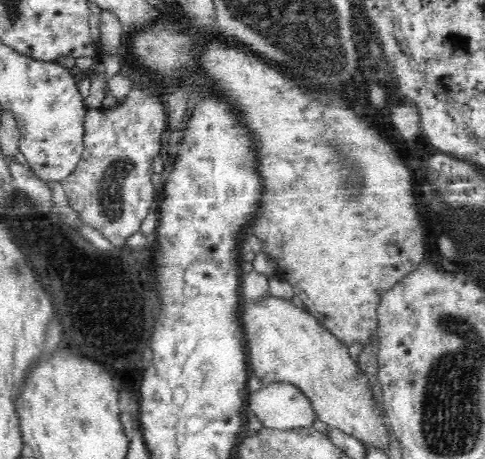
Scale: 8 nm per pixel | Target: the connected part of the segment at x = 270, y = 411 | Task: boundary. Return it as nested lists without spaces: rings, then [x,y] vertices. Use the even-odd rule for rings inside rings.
[[[272,382],[249,394],[247,408],[264,428],[295,432],[312,428],[318,417],[311,399],[288,382]]]

